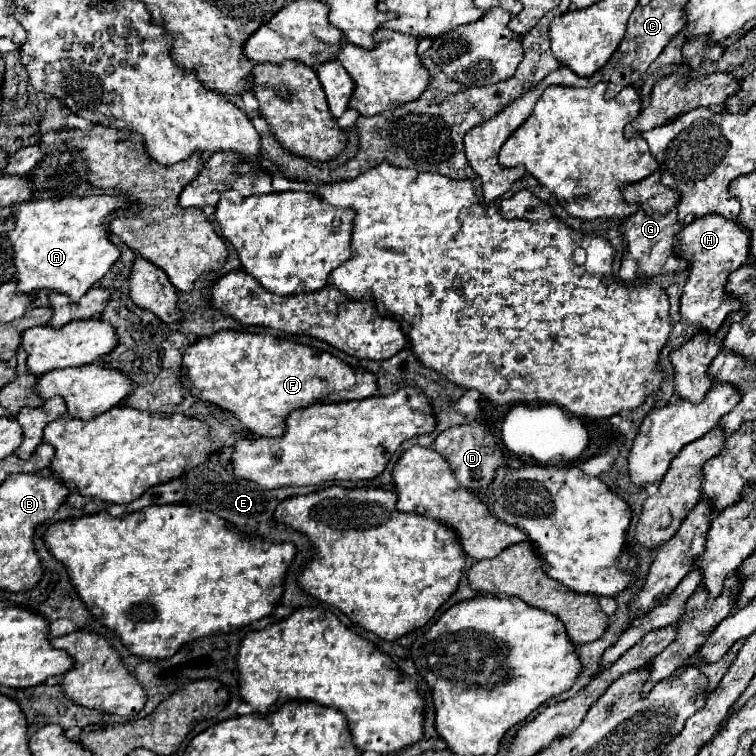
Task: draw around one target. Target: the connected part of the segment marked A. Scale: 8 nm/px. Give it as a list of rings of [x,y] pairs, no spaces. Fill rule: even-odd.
[[[74,196],[74,198],[48,198],[30,200],[14,206],[14,230],[8,236],[16,250],[18,290],[24,294],[48,288],[68,294],[72,302],[80,300],[120,258],[120,248],[108,238],[108,218],[128,206],[122,196]]]

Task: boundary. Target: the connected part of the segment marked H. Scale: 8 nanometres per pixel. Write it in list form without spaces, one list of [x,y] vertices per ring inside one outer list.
[[[706,214],[684,226],[682,232],[676,236],[674,246],[678,256],[690,260],[690,278],[684,286],[682,306],[680,306],[682,324],[686,326],[696,324],[702,330],[716,332],[728,314],[742,308],[742,302],[736,296],[728,294],[724,286],[728,282],[728,276],[748,260],[750,234],[736,220],[722,218],[720,214]]]

